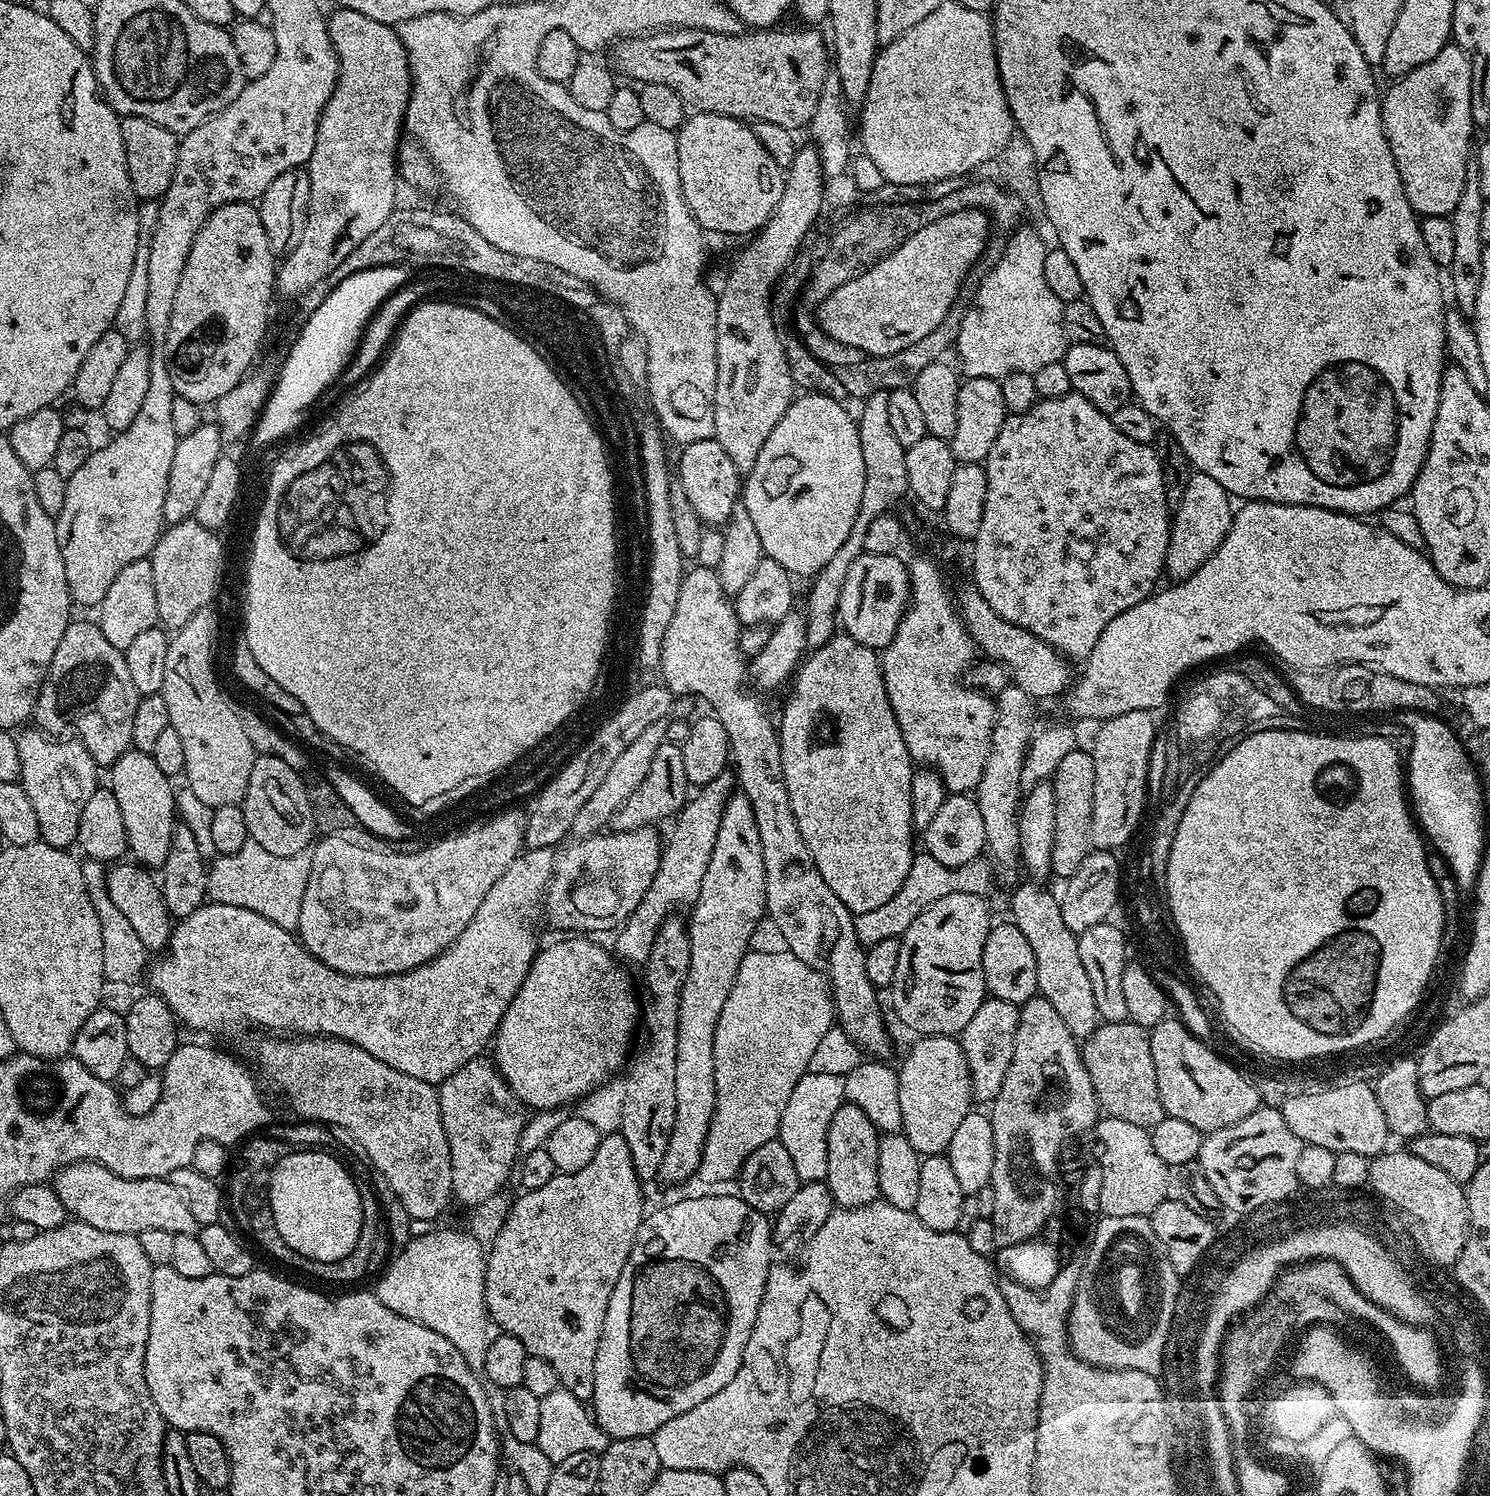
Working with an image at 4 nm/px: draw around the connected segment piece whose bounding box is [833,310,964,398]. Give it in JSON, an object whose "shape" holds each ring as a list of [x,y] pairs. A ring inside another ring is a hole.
{"shape":[[[953,310],[948,312],[946,320],[930,332],[922,341],[914,343],[906,351],[898,351],[896,354],[879,357],[867,357],[862,363],[850,367],[833,367],[833,372],[846,388],[849,397],[860,392],[865,398],[878,392],[889,392],[898,388],[909,387],[918,374],[926,368],[943,359],[947,350],[955,345],[958,330],[961,329],[963,311]]]}

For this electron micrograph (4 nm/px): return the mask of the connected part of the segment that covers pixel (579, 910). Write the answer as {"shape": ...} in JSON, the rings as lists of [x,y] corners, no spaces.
{"shape":[[[645,826],[639,828],[637,832],[608,830],[603,834],[573,839],[571,841],[573,844],[565,843],[556,852],[554,870],[542,905],[546,920],[549,920],[560,934],[596,934],[592,932],[608,931],[611,933],[619,929],[638,906],[638,902],[642,902],[646,890],[650,890],[654,874],[658,874],[662,836],[660,840],[659,834],[654,829],[655,827]]]}

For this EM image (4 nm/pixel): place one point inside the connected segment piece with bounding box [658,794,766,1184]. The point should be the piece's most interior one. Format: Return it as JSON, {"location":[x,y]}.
{"location":[733,898]}

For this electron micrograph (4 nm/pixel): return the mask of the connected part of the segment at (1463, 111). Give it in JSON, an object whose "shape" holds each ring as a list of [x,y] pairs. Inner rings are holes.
{"shape":[[[1449,42],[1442,50],[1438,50],[1438,54],[1434,54],[1434,58],[1430,58],[1430,62],[1422,62],[1422,66],[1410,70],[1410,74],[1393,79],[1389,84],[1392,85],[1389,86],[1388,93],[1385,91],[1380,101],[1380,113],[1382,114],[1382,126],[1386,134],[1386,142],[1390,142],[1390,150],[1394,154],[1394,162],[1398,166],[1398,174],[1402,178],[1402,186],[1406,190],[1406,198],[1416,212],[1417,217],[1451,217],[1452,211],[1458,203],[1458,198],[1461,197],[1463,183],[1466,182],[1467,160],[1474,148],[1474,140],[1472,144],[1474,125],[1472,123],[1472,107],[1470,106],[1470,98],[1472,97],[1472,58],[1467,56],[1455,42]]]}

